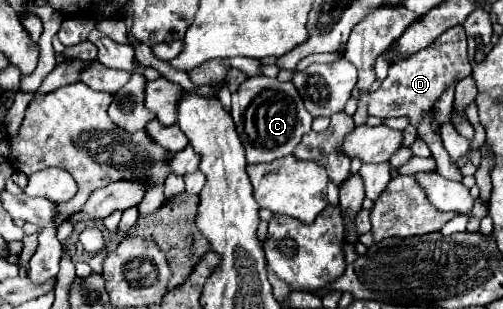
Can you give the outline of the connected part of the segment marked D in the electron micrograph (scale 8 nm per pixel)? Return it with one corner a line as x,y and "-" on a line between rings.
455,25
447,29
439,39
435,39
427,49
421,49
419,53
407,57
403,63
395,63
389,67
387,79
381,83
377,91
371,93
367,103
367,113
371,117
387,119
387,117
407,117
409,125
417,127
427,111
435,107
443,91
469,77
471,65
467,59
467,39
463,25

